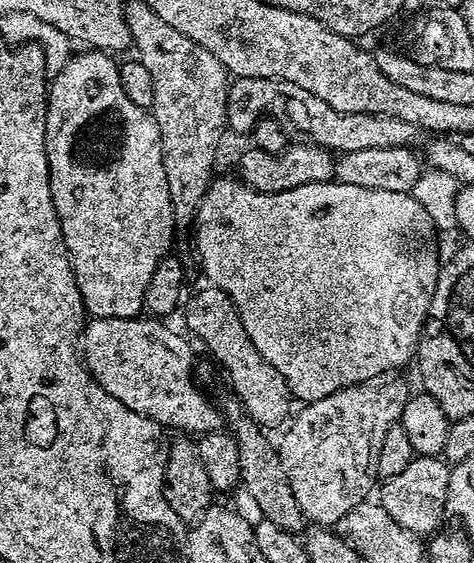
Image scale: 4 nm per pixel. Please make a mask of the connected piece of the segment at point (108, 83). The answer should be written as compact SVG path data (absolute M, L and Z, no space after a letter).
M83 50L83 53L72 55L71 59L64 64L62 70L54 73L53 79L49 84L47 93L47 117L45 118L45 140L47 142L47 161L49 162L49 178L51 179L51 193L53 194L53 206L57 210L57 218L61 226L61 234L63 235L63 245L67 248L67 255L71 257L71 269L75 275L77 286L81 290L81 298L83 299L83 307L92 317L98 318L135 318L144 311L143 299L145 298L145 290L149 290L149 278L153 278L153 270L157 270L159 263L168 256L172 251L171 239L177 235L175 226L175 211L171 205L169 198L169 182L165 178L165 162L161 162L161 130L157 130L157 122L151 117L148 109L137 106L125 95L125 90L121 86L121 78L119 77L119 64L116 63L108 53L102 50Z

